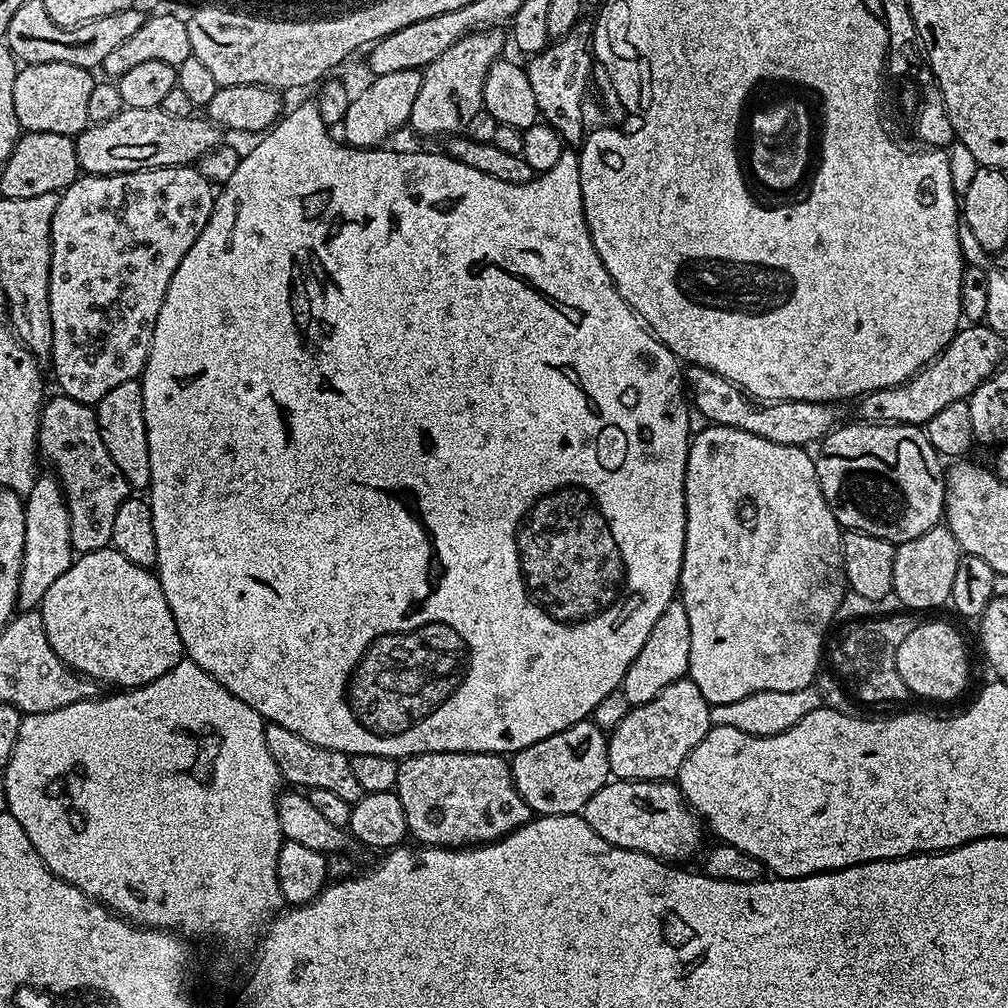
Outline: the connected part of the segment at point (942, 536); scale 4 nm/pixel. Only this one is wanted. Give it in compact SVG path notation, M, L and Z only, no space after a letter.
M947 526L931 528L926 530L926 534L910 542L897 544L894 554L894 582L892 583L895 599L900 599L908 610L936 608L939 604L947 605L952 599L954 574L958 571L961 555L958 542Z

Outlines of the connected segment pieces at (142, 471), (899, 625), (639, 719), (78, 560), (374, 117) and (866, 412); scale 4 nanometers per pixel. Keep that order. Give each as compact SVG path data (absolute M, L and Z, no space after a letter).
M140 381L121 382L119 386L114 386L114 390L110 390L110 394L106 394L106 398L99 400L94 407L102 442L106 445L110 458L114 458L118 470L122 470L122 478L126 478L129 489L147 489L150 482L150 450L146 442L146 418L142 406Z
M904 615L908 616L880 616L877 620L864 620L854 625L832 652L832 660L836 663L835 675L853 697L865 705L892 704L895 700L909 699L906 682L902 682L902 674L898 674L898 646L906 642L918 620L912 617L915 615Z
M685 678L666 686L662 694L650 698L650 702L629 707L626 718L618 722L616 728L611 729L608 736L608 770L617 780L666 780L671 781L679 777L682 762L706 738L708 729L713 727L710 718L708 699L694 686L691 678Z
M111 546L77 555L70 570L46 590L46 598L42 598L38 611L54 654L62 658L67 668L105 685L117 684L115 687L120 690L141 688L162 678L162 674L169 672L185 655L184 643L178 634L170 602L166 602L166 594L162 594L159 576L155 571L130 562L126 554Z
M419 68L410 70L394 70L394 74L382 74L375 77L360 93L353 95L348 101L348 109L342 121L344 128L343 143L353 148L375 148L385 143L391 132L405 127L410 118L410 110L414 110L414 98L418 98L418 89L422 86L423 71Z
M984 322L961 327L936 359L915 376L893 388L878 388L855 401L857 421L866 424L915 424L923 426L950 402L968 400L984 380L989 380L1005 363L1005 337Z

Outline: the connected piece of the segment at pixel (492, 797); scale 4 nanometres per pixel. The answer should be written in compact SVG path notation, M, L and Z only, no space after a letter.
M427 752L406 756L399 761L395 794L406 810L406 822L413 841L433 848L463 848L490 844L533 819L534 813L514 786L512 765L494 752Z

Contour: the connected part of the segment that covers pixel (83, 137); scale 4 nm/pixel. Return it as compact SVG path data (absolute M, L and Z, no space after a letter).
M124 108L110 122L89 124L76 137L76 153L81 169L89 176L113 176L141 172L147 168L192 166L220 144L221 129L203 115L174 118L159 108Z

